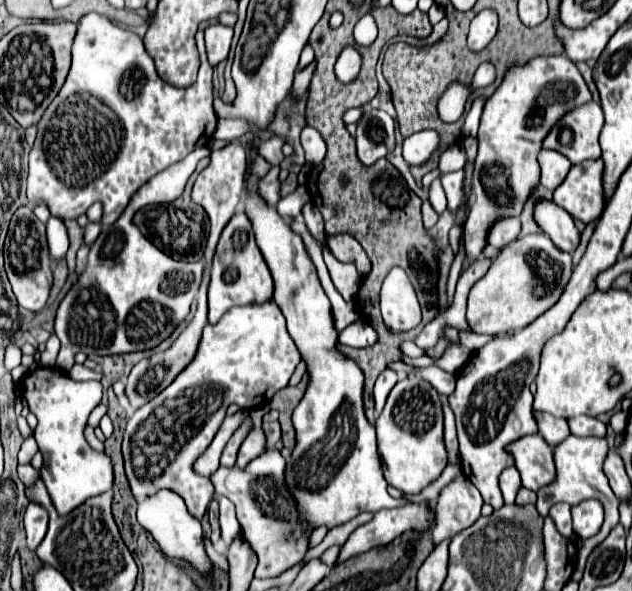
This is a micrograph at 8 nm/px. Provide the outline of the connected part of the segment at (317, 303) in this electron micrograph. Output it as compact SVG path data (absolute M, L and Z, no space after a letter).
M254 141L248 143L248 147L252 149L252 159L250 159L250 169L248 169L248 177L246 177L246 215L252 223L254 235L256 235L256 245L260 247L268 269L274 277L274 301L276 305L282 309L286 323L288 323L288 333L294 339L294 343L298 345L302 359L308 365L310 371L310 385L306 389L306 395L302 397L300 405L294 409L292 421L294 421L294 429L296 429L296 437L298 443L292 451L292 463L288 463L288 487L292 489L292 495L296 497L296 503L300 505L300 509L304 511L304 519L308 523L312 523L314 527L320 525L328 525L330 529L336 525L342 525L346 521L350 521L352 517L356 517L362 511L380 511L380 509L394 509L394 507L404 507L410 505L412 501L408 499L392 499L388 493L388 483L384 479L384 467L382 467L382 459L378 453L378 441L376 441L376 431L374 427L366 421L364 415L364 405L362 405L362 385L364 385L364 375L360 371L360 367L344 357L342 353L336 351L336 343L338 343L338 331L334 329L332 323L332 313L330 313L330 301L320 285L320 279L316 275L316 267L312 263L312 259L308 257L308 251L302 243L302 237L298 233L294 233L290 229L290 225L278 215L276 209L270 209L266 205L266 201L260 197L258 193L258 177L254 175L252 169L252 161L258 155L258 147L254 147Z

